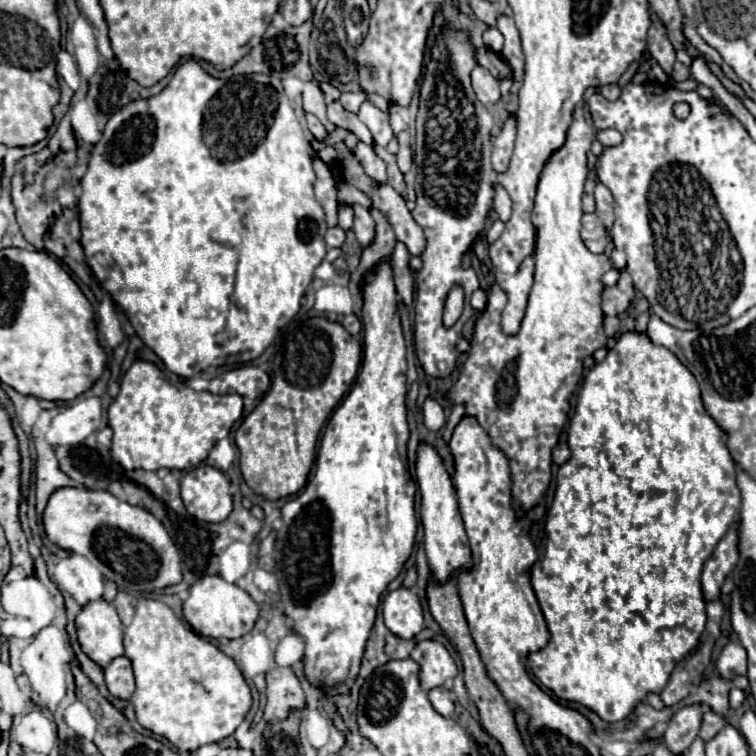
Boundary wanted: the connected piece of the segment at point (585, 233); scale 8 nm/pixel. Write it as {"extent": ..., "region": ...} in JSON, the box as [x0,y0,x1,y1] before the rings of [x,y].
{"extent":[582,213,608,253],"region":[[[584,213],[582,217],[582,241],[592,253],[602,253],[608,243],[608,231],[598,221],[596,213]]]}

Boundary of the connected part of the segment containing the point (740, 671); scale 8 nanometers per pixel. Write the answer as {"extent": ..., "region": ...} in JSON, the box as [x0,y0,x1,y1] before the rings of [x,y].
{"extent":[716,643,746,681],"region":[[[728,643],[716,661],[716,669],[728,681],[732,681],[738,675],[746,675],[746,651],[744,651],[744,647],[740,643]]]}

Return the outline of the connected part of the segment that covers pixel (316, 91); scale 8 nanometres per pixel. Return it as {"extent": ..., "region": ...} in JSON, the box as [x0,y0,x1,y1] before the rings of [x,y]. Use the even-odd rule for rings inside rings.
{"extent":[304,83,336,131],"region":[[[306,83],[306,89],[304,89],[304,109],[308,113],[314,113],[322,121],[326,131],[334,131],[336,129],[336,125],[326,119],[326,103],[324,103],[320,87],[314,85],[314,83]]]}

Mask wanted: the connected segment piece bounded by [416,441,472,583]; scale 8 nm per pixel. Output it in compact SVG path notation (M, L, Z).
M426 441L418 443L416 449L416 481L418 481L418 491L422 497L420 503L420 517L422 517L422 527L426 533L424 549L428 557L428 565L436 577L436 581L446 581L460 569L470 569L470 545L468 537L464 531L464 523L458 511L458 501L454 495L454 485L452 479L444 467L444 461L440 453Z

